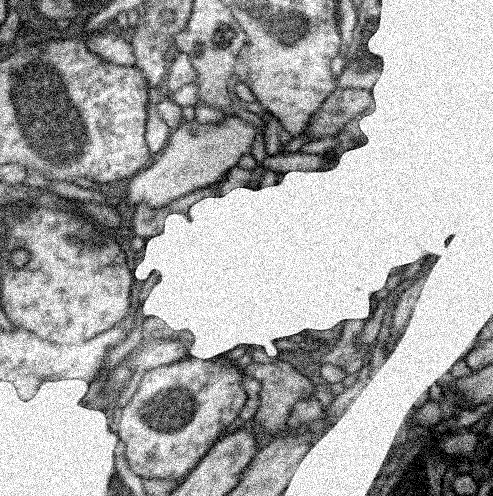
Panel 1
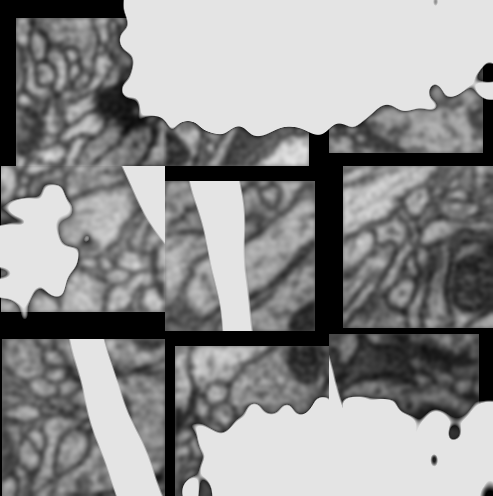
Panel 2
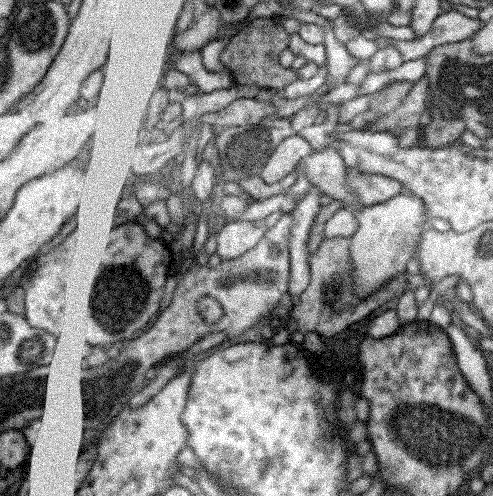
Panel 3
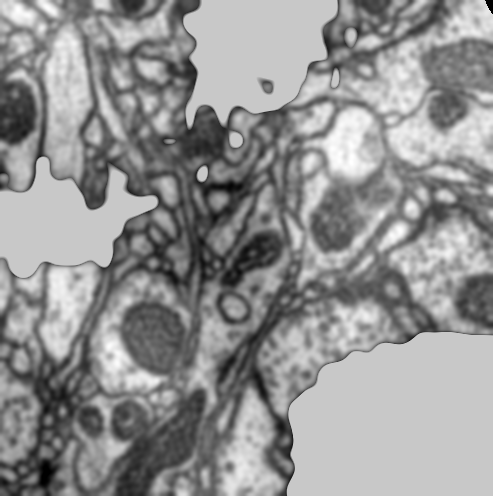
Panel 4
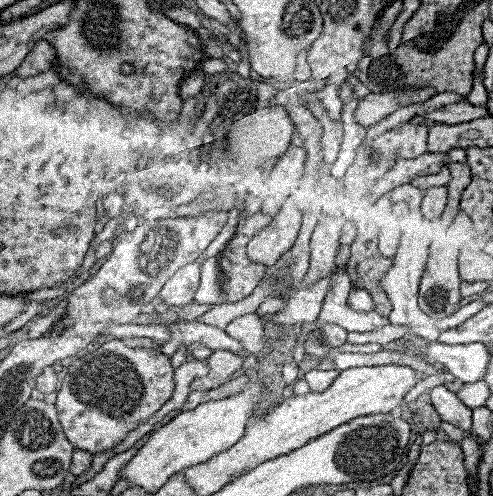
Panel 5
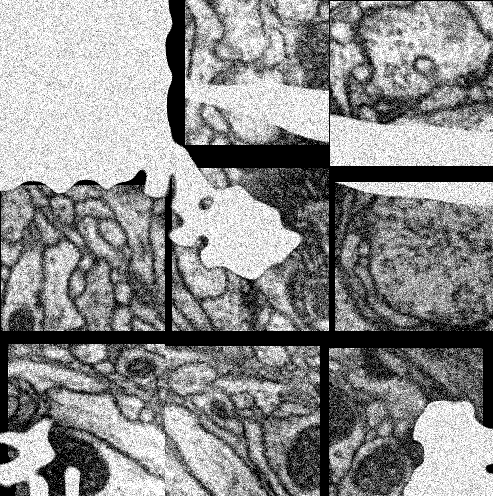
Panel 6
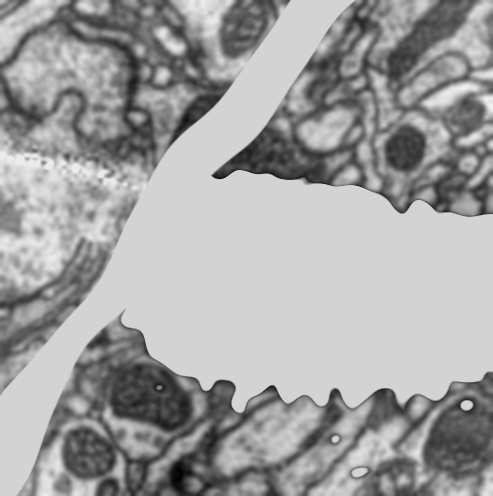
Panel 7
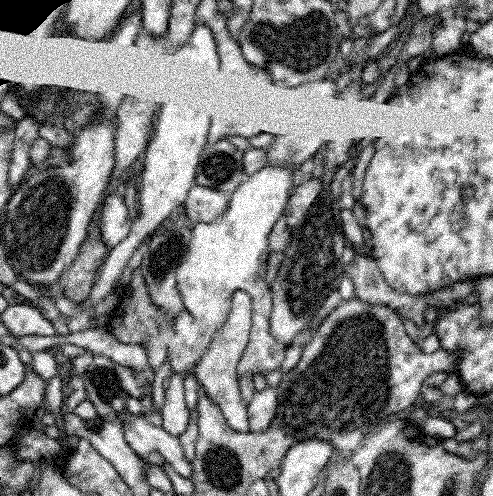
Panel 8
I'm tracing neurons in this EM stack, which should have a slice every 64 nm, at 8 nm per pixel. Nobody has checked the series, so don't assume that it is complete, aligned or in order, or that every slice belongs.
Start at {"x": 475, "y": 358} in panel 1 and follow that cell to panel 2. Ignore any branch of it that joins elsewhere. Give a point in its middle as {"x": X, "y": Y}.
{"x": 347, "y": 256}

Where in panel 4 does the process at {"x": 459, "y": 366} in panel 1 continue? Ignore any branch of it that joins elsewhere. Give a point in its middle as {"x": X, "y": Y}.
{"x": 128, "y": 107}

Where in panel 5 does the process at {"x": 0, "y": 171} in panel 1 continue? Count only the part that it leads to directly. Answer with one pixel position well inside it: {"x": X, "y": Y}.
{"x": 64, "y": 93}

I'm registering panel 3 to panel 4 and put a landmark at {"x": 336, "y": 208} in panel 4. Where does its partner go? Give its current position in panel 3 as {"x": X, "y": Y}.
{"x": 345, "y": 276}

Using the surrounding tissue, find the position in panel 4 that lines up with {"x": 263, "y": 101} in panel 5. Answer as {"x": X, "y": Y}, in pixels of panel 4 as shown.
{"x": 378, "y": 166}

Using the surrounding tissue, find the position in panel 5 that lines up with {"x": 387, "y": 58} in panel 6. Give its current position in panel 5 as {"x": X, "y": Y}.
{"x": 161, "y": 72}

